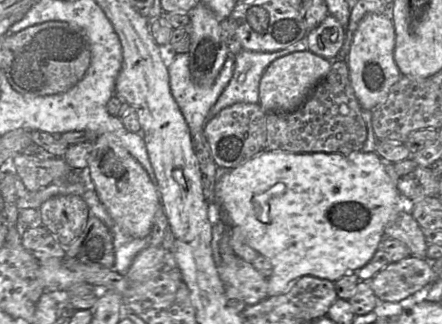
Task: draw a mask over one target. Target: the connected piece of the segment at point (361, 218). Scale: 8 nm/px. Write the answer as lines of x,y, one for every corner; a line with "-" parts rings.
264,150
238,167
217,167
214,199
209,202
209,219
213,225
219,221
223,221
228,228
240,227
245,232
250,245
259,254
270,260
273,266
273,272
268,279
268,296
274,296
285,293
293,282
302,276
314,276
335,282
347,273
356,273
358,269
369,262
378,249
387,224
395,218
399,211
406,211
411,214
412,205
413,202
410,199
401,197
393,180
386,171
386,162
375,151
290,153
281,150

